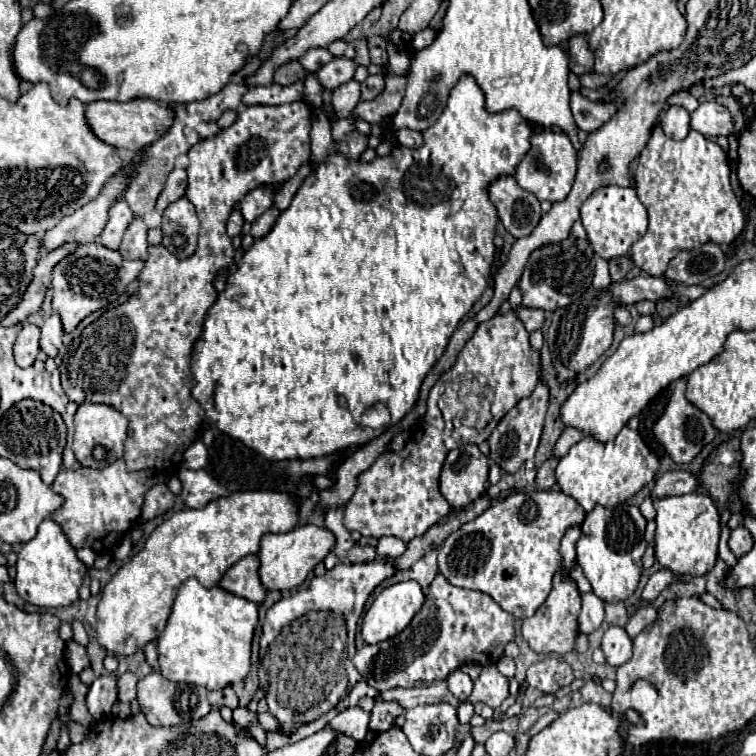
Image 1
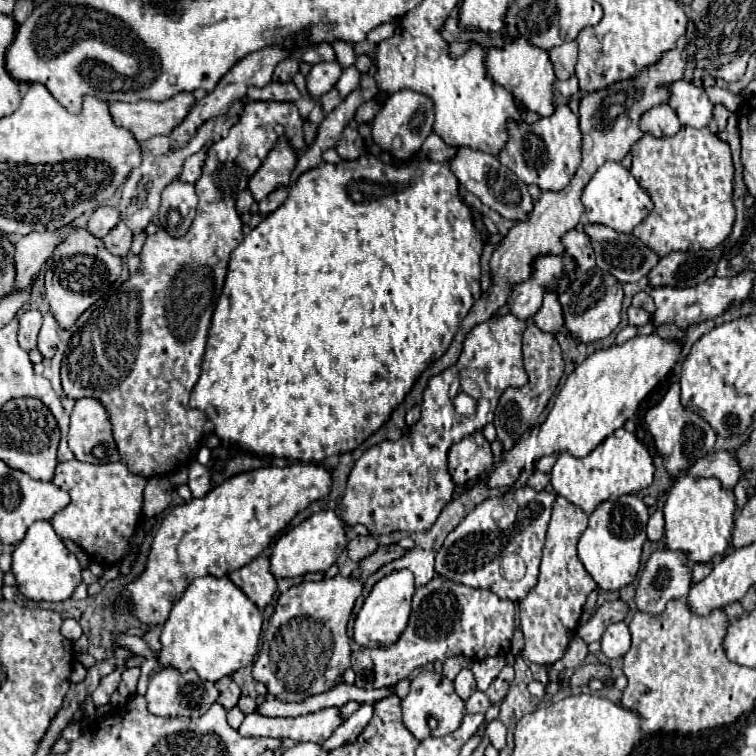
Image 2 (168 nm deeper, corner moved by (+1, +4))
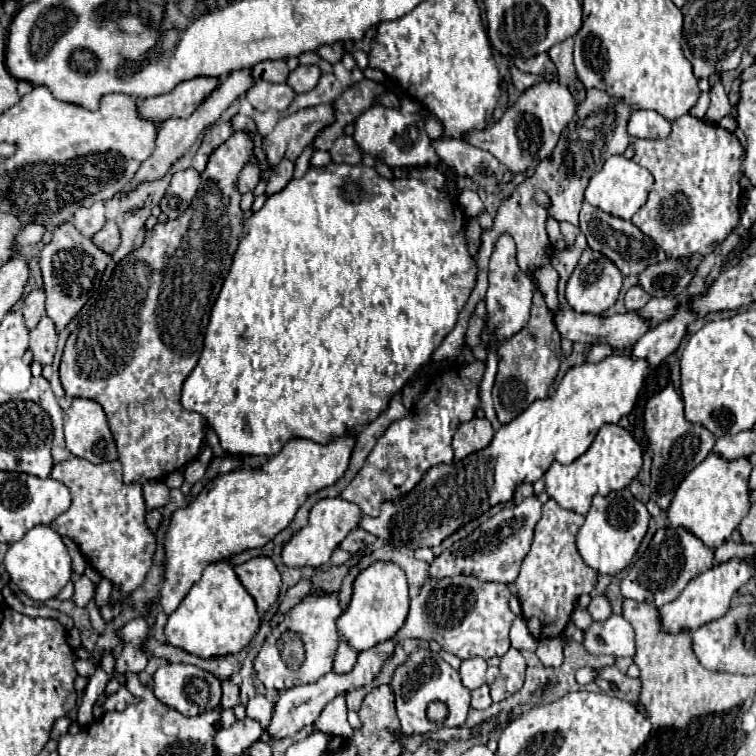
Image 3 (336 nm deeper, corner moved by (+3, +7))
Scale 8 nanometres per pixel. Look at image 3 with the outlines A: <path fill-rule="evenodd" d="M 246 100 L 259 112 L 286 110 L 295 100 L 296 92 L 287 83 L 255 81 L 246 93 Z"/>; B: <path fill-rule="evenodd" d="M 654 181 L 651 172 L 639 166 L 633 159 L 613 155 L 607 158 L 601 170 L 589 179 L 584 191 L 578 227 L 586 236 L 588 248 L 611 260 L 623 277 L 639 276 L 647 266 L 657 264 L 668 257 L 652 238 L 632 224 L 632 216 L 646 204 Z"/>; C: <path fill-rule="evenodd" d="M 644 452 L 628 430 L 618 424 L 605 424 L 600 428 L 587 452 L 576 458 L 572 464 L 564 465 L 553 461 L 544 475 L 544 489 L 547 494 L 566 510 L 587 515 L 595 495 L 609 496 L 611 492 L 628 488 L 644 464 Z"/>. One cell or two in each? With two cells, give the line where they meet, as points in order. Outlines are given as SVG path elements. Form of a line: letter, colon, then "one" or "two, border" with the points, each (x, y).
A: one
B: two, border (584, 201), (599, 207), (610, 215), (631, 221)
C: one

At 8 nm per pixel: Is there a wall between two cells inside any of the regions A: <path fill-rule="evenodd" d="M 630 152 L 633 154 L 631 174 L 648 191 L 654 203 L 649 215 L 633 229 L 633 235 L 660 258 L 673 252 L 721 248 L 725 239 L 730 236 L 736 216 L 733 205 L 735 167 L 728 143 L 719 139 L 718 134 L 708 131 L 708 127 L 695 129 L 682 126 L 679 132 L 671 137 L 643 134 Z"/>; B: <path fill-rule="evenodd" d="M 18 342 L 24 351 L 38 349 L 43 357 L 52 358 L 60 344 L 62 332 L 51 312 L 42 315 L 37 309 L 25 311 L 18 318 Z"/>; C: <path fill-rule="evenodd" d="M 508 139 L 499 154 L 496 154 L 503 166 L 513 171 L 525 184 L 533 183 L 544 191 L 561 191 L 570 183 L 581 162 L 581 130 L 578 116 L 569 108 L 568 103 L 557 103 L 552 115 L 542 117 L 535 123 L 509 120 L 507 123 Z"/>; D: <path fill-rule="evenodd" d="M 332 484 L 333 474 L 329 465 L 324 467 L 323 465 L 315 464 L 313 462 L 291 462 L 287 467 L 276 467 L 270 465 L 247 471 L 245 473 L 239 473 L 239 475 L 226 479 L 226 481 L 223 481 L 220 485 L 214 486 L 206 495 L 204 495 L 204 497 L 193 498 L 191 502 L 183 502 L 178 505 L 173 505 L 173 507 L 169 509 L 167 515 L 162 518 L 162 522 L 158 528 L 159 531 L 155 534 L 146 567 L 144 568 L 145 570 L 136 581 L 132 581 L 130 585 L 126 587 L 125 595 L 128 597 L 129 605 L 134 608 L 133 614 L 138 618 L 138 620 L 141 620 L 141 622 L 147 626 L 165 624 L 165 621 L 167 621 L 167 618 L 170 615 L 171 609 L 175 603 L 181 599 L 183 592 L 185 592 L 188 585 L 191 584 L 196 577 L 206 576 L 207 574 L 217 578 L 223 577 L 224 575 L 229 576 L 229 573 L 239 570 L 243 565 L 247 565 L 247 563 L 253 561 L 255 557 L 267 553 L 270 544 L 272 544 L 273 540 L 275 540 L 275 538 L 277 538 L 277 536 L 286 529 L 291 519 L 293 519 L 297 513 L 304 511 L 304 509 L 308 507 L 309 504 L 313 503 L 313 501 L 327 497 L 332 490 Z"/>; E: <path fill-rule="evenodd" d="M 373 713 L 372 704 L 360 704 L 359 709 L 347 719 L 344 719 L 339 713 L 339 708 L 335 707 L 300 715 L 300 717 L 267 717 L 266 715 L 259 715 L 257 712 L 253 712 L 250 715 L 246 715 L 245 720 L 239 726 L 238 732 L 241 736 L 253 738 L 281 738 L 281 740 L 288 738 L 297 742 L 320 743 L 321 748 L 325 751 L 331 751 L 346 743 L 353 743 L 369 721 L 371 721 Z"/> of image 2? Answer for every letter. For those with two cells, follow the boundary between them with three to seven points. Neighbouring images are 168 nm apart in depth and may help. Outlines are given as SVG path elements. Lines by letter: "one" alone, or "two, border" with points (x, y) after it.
A: one
B: two, border (43, 315), (36, 338), (37, 347)
C: one
D: one
E: two, border (344, 720), (332, 732), (320, 743)

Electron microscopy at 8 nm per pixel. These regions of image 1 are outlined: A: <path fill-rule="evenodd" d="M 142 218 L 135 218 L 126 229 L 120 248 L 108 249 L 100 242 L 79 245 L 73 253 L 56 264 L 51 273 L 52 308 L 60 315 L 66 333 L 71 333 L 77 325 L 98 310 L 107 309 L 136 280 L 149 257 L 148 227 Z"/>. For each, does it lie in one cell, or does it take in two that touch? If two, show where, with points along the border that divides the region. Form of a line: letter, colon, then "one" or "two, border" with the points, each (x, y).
A: two, border (117, 251), (125, 258), (145, 261)

